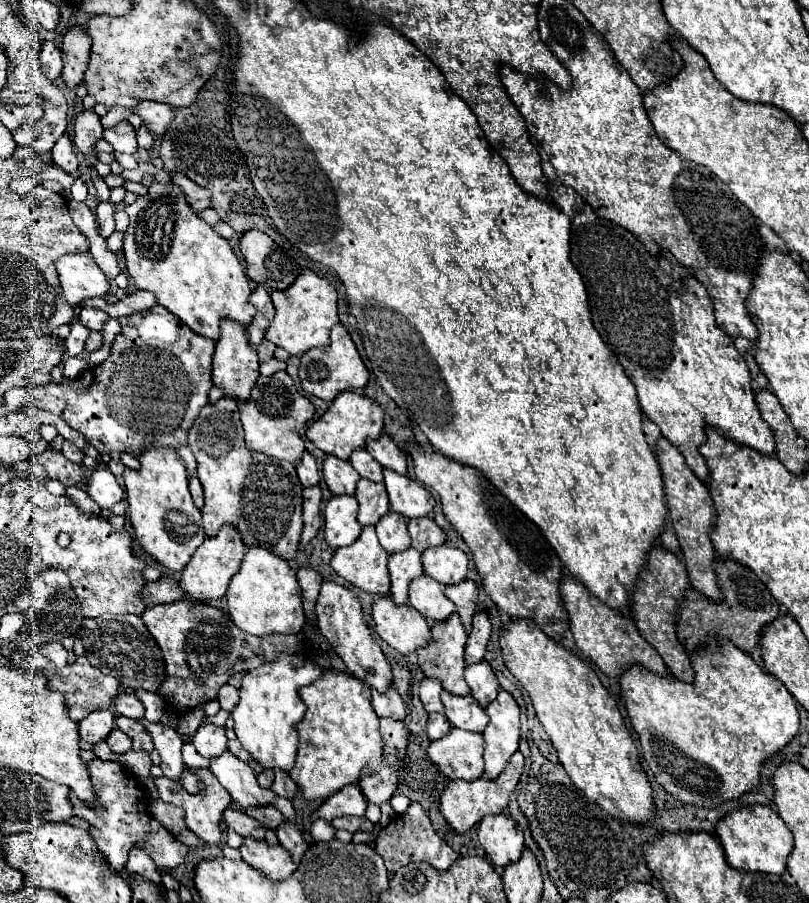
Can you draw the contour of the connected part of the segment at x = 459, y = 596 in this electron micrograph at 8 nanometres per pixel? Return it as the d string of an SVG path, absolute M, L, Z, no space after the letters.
M460 581L456 585L450 585L444 589L444 595L456 605L456 613L462 619L464 629L468 631L472 625L472 615L476 611L478 601L478 587L474 581Z

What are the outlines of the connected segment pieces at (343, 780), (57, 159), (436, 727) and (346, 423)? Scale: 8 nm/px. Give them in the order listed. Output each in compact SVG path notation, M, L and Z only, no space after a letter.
M326 669L320 679L308 687L300 687L298 695L306 703L306 715L296 725L298 755L290 777L298 783L306 799L326 799L344 785L358 783L362 767L378 771L382 757L382 737L378 731L378 715L370 705L370 687L336 669Z
M62 135L60 141L56 141L56 145L52 149L52 157L54 157L54 165L64 169L66 173L74 173L78 169L76 151L74 151L74 145L68 135Z
M432 713L428 715L428 723L426 723L426 735L430 741L436 741L440 737L444 737L450 731L450 723L444 715L440 713Z
M344 391L330 403L326 413L306 429L306 437L326 455L334 455L346 461L352 451L364 447L368 437L378 439L382 435L382 417L384 417L384 411L378 403L374 403L372 399L360 393Z

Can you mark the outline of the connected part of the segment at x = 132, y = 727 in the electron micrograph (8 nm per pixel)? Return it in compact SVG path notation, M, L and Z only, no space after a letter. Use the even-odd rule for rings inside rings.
M116 719L116 727L122 729L126 735L130 735L130 739L132 739L136 751L146 751L146 753L150 753L150 751L154 749L152 737L150 737L148 731L144 729L144 725L140 725L138 721L134 721L134 719Z

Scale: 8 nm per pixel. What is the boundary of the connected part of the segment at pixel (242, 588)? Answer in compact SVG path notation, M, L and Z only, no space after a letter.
M252 547L246 551L240 571L232 577L228 585L228 613L248 635L266 637L266 635L296 635L304 627L304 609L302 609L302 591L296 579L296 573L290 569L288 561L270 553L264 547Z

